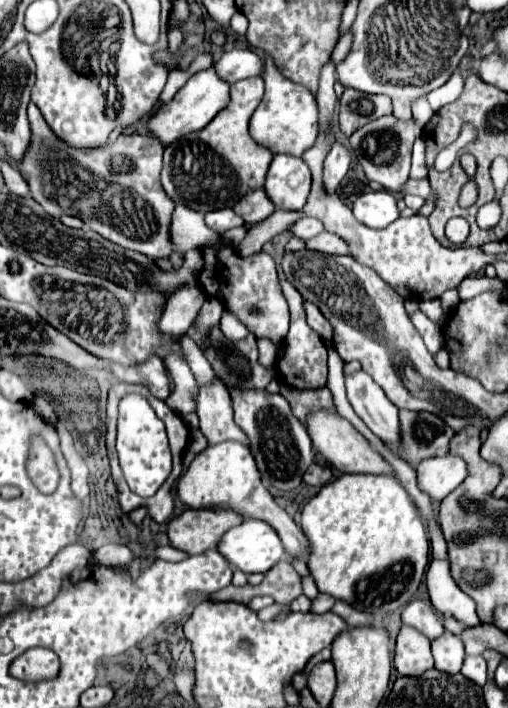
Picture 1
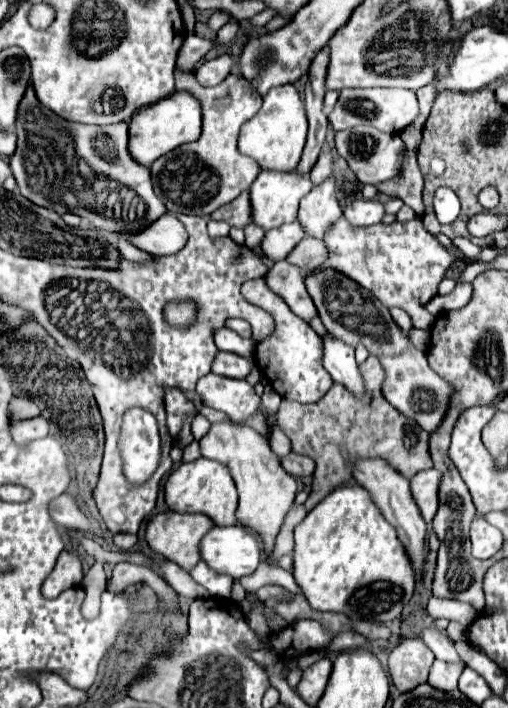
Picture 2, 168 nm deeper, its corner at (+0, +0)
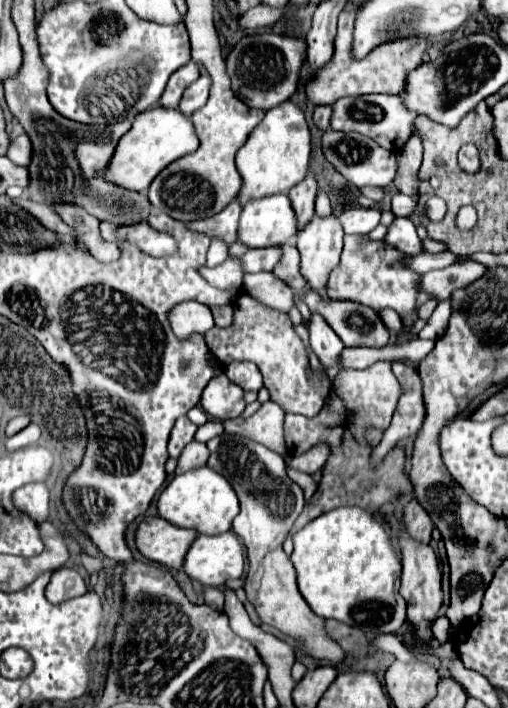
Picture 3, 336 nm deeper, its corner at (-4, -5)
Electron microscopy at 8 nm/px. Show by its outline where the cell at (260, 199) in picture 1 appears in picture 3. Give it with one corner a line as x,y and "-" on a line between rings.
233,201
221,213
213,215
209,219
193,221
193,223
189,223
189,227
195,229
195,231
201,231
205,235
209,235
211,239
213,237
221,237
223,241
233,243
237,239
237,223
239,223
241,211
243,211
241,203
239,201

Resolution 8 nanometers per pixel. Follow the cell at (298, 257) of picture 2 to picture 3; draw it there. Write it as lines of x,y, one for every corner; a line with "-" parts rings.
283,245
283,257
275,265
273,273
279,279
283,279
289,287
293,287
297,293
301,293
307,287
305,277
301,275
301,257
295,245

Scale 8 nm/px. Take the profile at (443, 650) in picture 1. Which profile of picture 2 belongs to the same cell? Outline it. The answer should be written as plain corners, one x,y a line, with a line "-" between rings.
435,660
433,666
431,666
431,672
429,672
429,684
431,684
435,690
451,692
451,690
457,688
461,670
463,670
463,668
461,668
459,664
447,664
447,662

